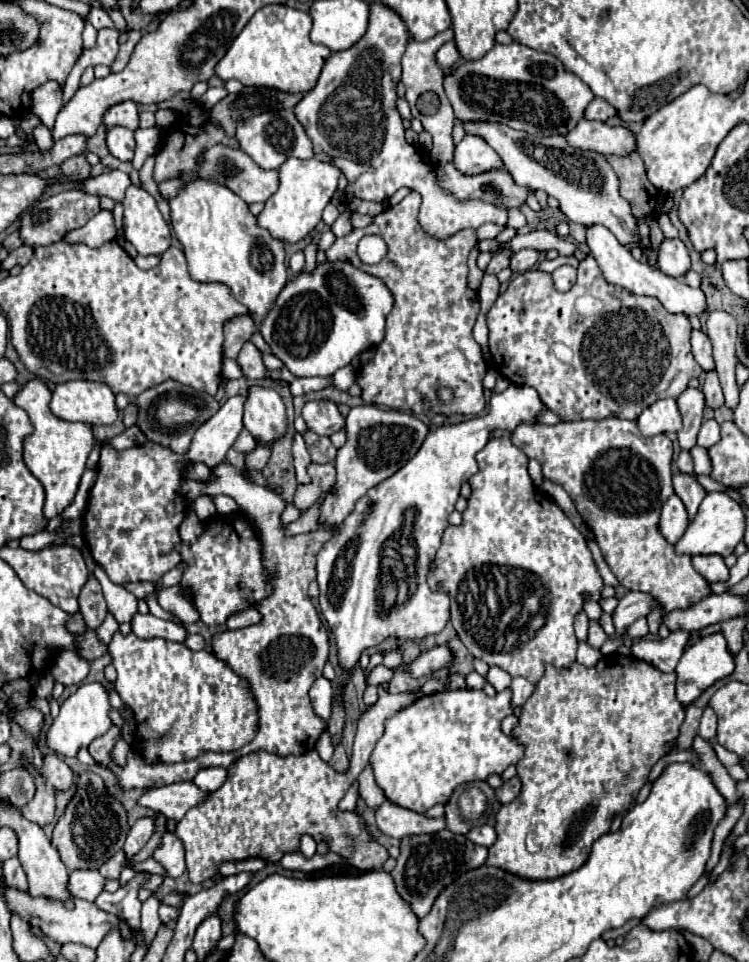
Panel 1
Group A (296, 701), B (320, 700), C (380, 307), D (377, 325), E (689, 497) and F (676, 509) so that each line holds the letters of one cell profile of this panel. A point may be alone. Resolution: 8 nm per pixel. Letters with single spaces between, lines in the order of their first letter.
A
B
C D
E
F

